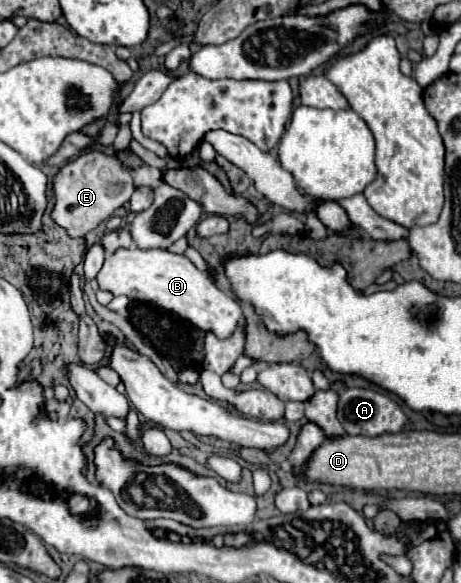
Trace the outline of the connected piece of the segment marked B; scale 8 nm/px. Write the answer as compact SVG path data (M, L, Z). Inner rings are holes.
M138 246L118 248L114 254L108 254L102 270L96 276L100 290L106 290L114 296L128 296L130 300L152 302L164 310L178 314L200 330L212 330L218 338L228 338L242 318L242 308L230 296L220 292L216 284L200 272L186 256L172 254L168 250L142 250Z

